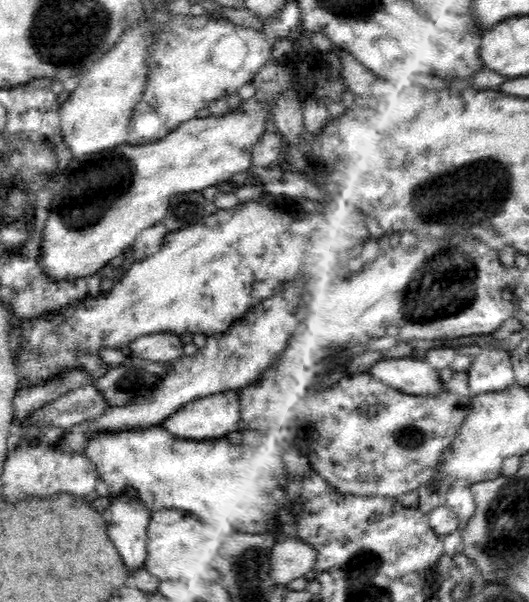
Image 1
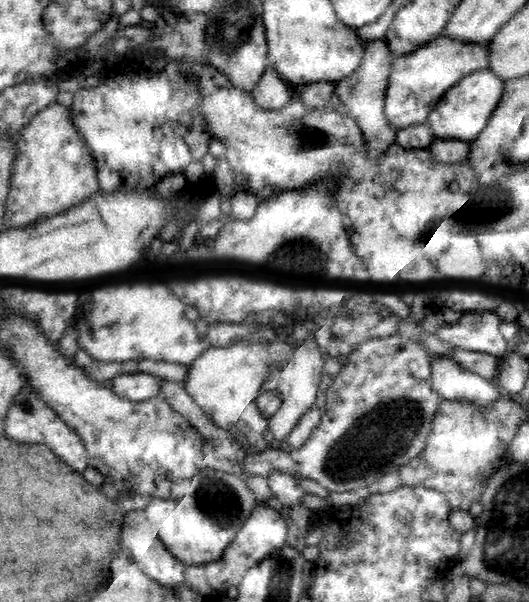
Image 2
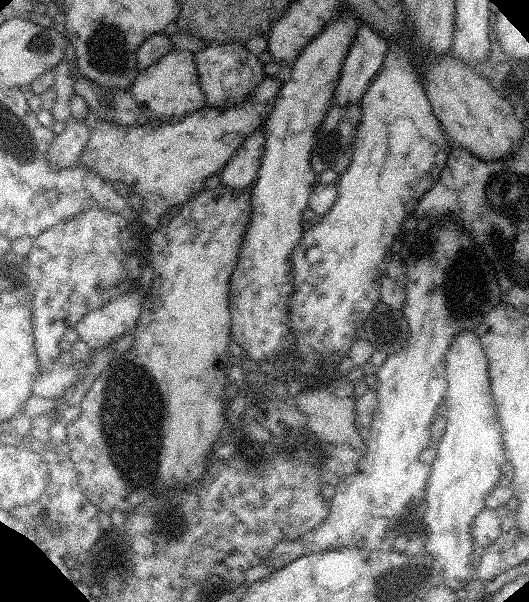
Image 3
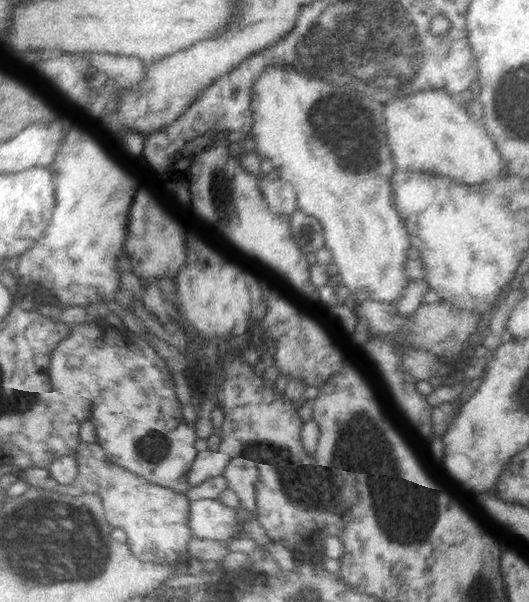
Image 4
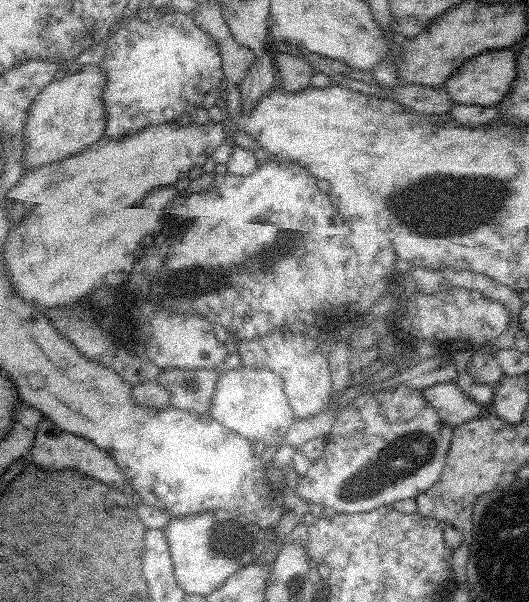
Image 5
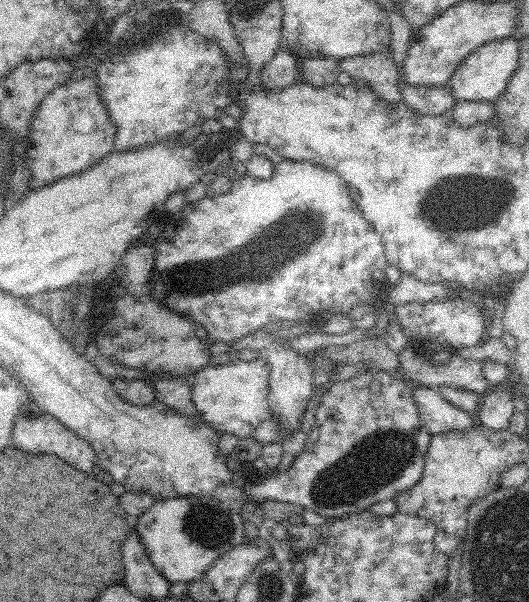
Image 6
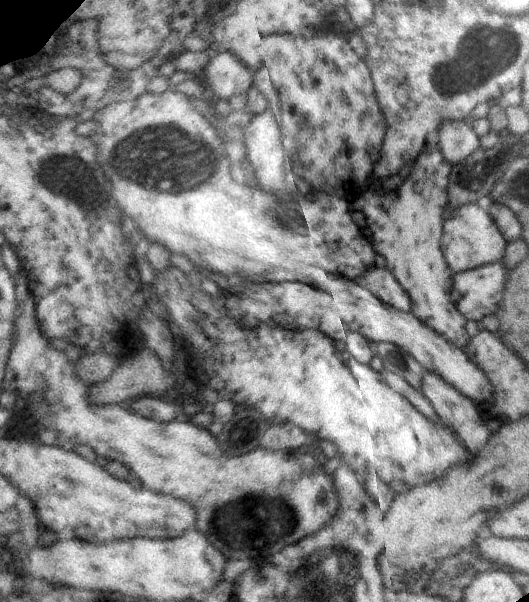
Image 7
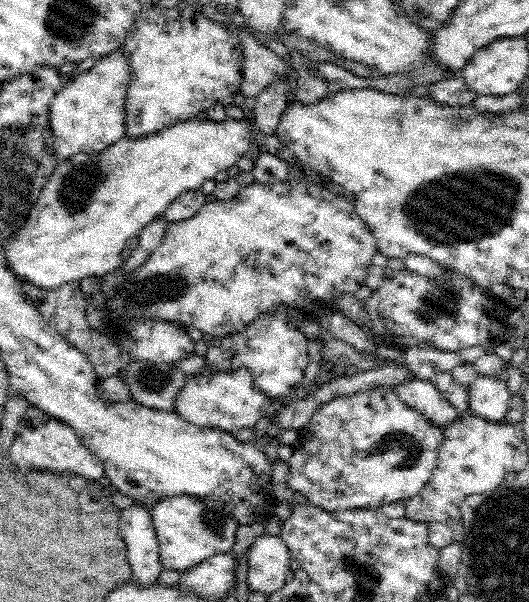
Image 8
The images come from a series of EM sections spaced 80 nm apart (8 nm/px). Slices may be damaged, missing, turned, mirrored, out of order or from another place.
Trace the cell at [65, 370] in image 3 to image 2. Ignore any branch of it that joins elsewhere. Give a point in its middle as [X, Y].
[513, 373]

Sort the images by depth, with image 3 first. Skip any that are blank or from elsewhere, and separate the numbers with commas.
3, 7, 1, 4, 8, 5, 6, 2

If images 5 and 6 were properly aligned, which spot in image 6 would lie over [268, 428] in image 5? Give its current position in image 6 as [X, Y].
[243, 420]

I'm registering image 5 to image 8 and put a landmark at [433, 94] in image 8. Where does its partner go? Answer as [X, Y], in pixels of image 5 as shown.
[419, 98]

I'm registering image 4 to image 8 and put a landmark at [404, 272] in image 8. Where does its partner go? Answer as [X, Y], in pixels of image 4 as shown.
[294, 429]

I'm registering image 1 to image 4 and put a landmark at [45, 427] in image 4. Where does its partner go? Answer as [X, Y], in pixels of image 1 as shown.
[405, 544]

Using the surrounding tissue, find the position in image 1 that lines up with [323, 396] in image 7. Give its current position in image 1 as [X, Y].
[156, 291]

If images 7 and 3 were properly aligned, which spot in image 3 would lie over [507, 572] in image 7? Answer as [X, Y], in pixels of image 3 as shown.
[492, 13]

